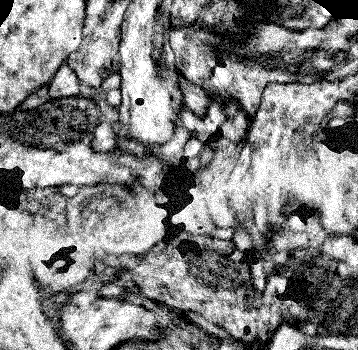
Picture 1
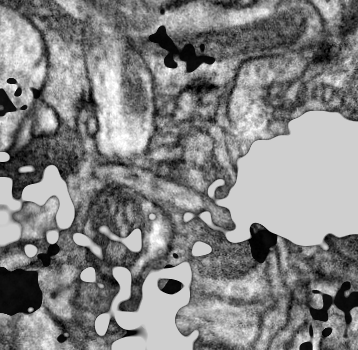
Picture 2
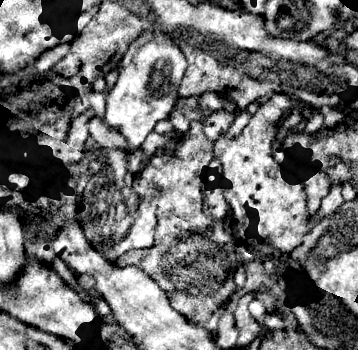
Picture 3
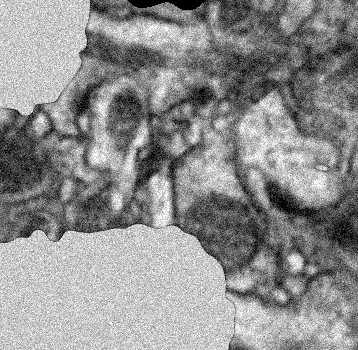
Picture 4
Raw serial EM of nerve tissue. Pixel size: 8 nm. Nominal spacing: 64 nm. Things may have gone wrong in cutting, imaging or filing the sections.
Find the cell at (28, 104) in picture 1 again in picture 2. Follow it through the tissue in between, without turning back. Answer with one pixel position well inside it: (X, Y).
(26, 135)

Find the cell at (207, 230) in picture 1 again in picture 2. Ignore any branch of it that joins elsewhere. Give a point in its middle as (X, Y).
(159, 189)

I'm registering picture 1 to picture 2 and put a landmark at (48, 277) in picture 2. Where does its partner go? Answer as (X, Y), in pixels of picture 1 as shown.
(18, 223)

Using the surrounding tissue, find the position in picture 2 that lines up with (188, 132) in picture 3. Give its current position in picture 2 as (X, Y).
(181, 135)

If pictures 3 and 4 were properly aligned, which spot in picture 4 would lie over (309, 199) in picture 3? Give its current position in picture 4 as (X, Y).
(342, 146)

